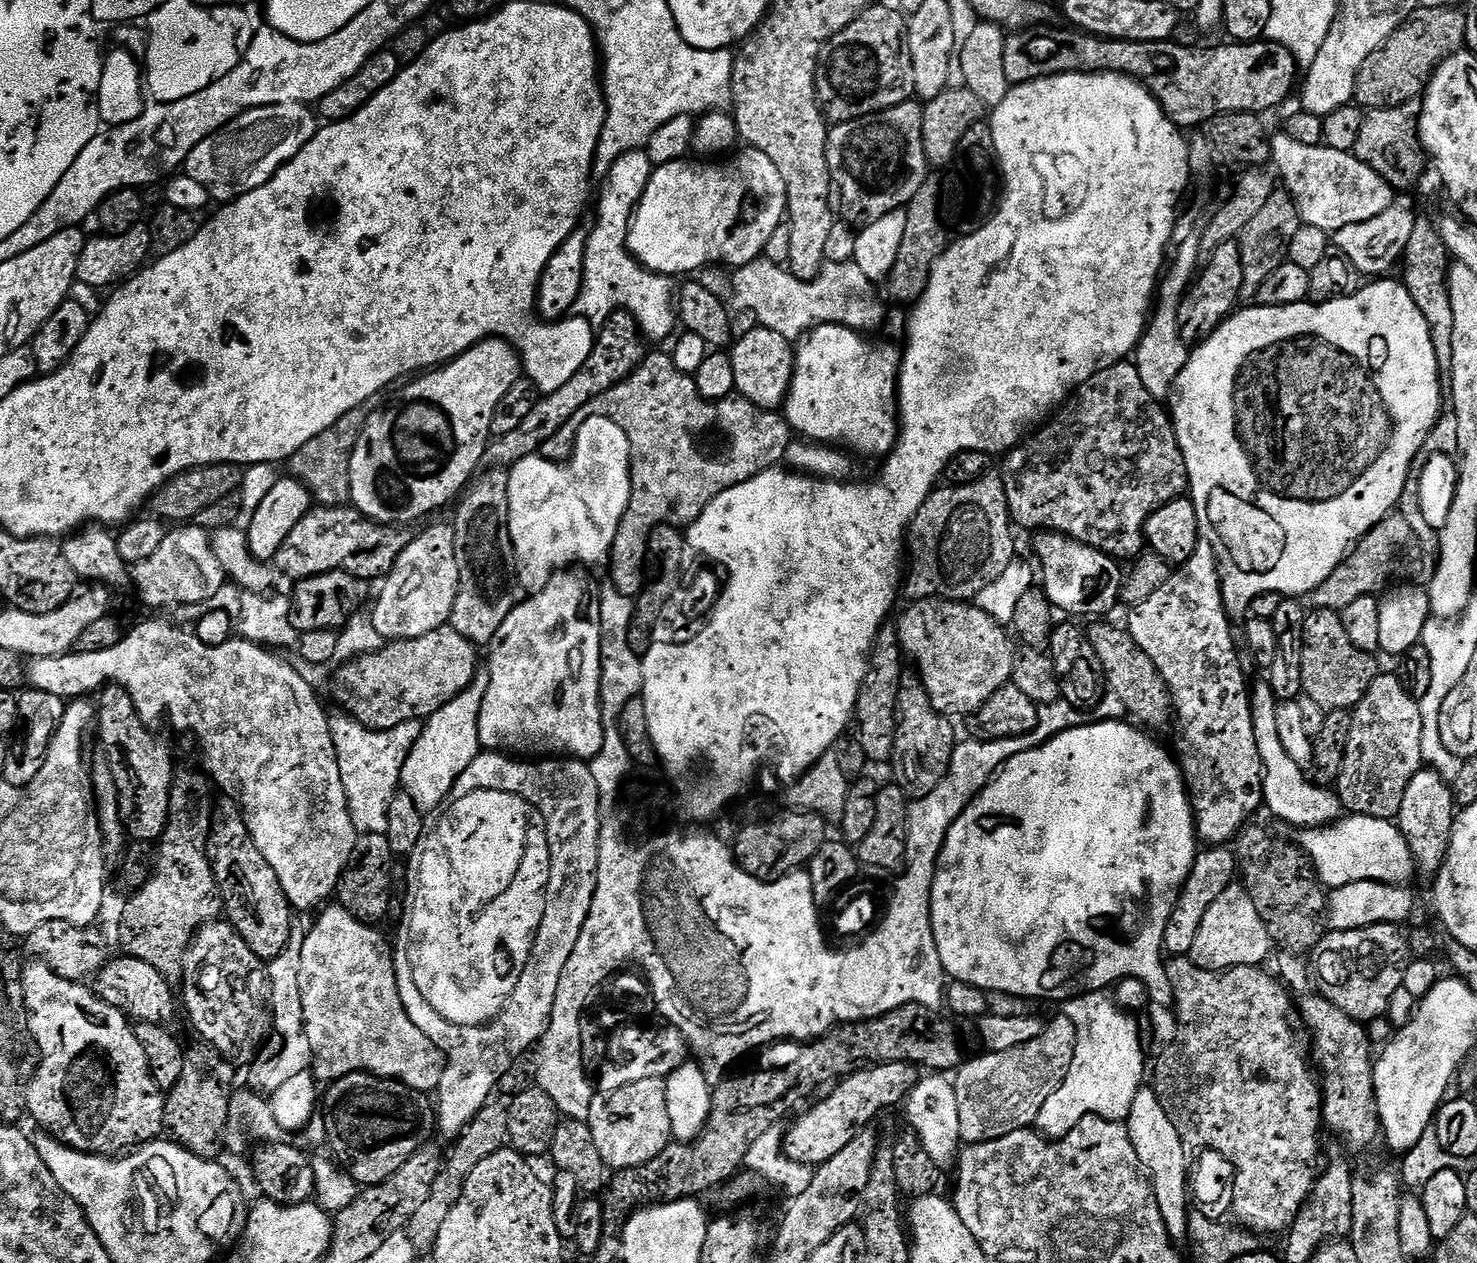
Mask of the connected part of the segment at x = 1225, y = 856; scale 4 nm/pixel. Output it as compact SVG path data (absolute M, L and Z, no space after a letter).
M1208 846L1197 851L1196 861L1188 875L1188 881L1180 892L1178 902L1164 931L1164 952L1169 957L1188 956L1191 953L1194 938L1198 938L1198 926L1202 926L1202 918L1206 918L1206 910L1210 910L1211 904L1218 899L1218 894L1222 894L1222 890L1229 888L1237 876L1238 861L1231 847Z

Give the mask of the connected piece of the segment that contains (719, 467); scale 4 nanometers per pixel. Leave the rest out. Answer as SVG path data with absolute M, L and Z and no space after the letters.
M649 351L645 355L644 360L638 365L632 375L626 377L621 384L615 384L610 390L606 390L602 395L594 398L590 402L586 402L586 406L582 406L582 410L578 410L578 414L574 414L574 418L570 418L566 422L566 426L562 426L562 430L558 430L558 434L546 438L546 442L542 442L539 455L546 457L548 460L563 462L572 454L572 448L576 445L576 435L584 422L592 416L609 416L610 419L618 426L622 426L622 430L626 434L626 438L630 442L630 450L632 451L632 489L630 490L630 502L626 506L626 514L622 518L622 522L618 526L618 534L614 534L614 542L612 543L612 551L606 561L608 567L607 575L613 582L613 586L617 588L623 595L638 597L645 588L646 583L646 562L648 554L648 539L651 531L655 527L663 524L670 524L676 529L683 529L685 526L692 524L702 514L702 510L706 510L706 506L714 498L718 498L718 494L722 494L726 490L730 490L734 486L738 486L742 482L746 482L750 478L754 478L760 472L765 472L767 468L779 465L785 459L788 451L788 445L793 443L794 433L788 427L788 421L784 419L779 411L760 408L756 404L744 399L739 394L728 396L724 400L704 400L702 394L698 394L695 379L689 373L683 372L676 368L676 363L672 361L671 355L665 352Z

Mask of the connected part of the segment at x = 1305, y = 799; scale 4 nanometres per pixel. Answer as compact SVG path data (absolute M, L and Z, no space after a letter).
M1267 680L1256 681L1251 685L1249 696L1251 698L1252 721L1254 722L1255 741L1258 744L1259 760L1263 762L1263 796L1264 806L1282 821L1294 825L1294 828L1319 828L1326 824L1335 823L1341 817L1343 805L1337 793L1330 788L1314 783L1305 777L1305 769L1291 761L1290 754L1283 749L1282 740L1278 733L1278 696Z

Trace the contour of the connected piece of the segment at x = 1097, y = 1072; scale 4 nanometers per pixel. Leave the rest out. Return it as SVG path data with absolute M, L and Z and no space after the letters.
M1107 991L1073 996L1063 1005L1062 1012L1076 1027L1074 1059L1062 1086L1046 1098L1046 1106L1042 1106L1035 1127L1045 1137L1059 1138L1070 1134L1087 1116L1127 1121L1130 1106L1145 1083L1146 1051L1137 1017L1120 1008Z

